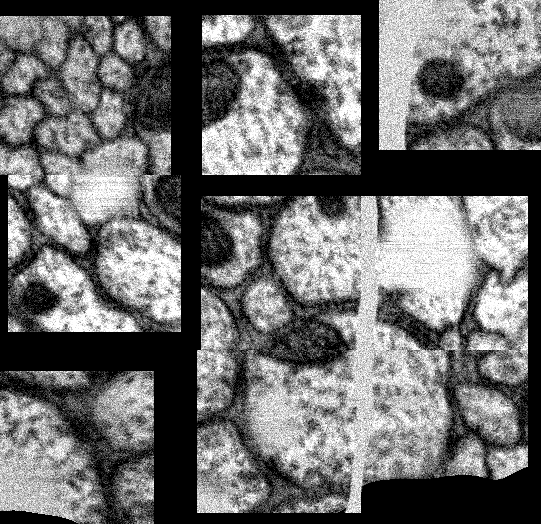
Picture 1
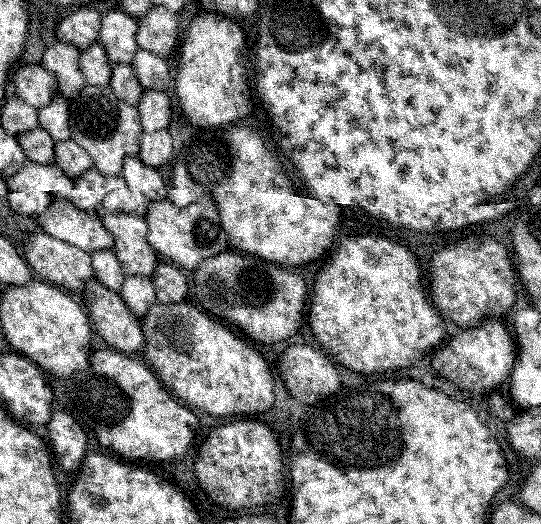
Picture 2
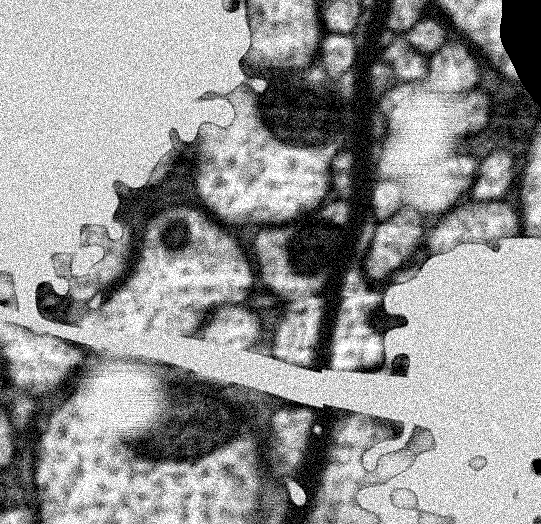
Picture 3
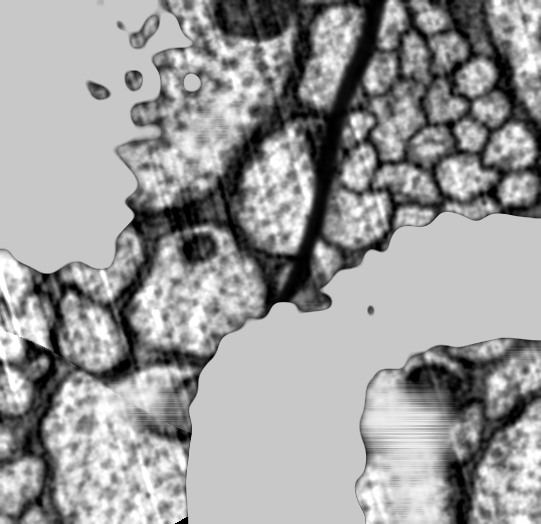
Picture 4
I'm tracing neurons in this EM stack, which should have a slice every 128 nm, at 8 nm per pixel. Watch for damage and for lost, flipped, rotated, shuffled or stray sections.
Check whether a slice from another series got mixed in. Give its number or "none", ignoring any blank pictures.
none

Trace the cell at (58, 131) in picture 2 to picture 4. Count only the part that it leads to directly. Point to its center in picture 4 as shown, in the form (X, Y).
(443, 107)

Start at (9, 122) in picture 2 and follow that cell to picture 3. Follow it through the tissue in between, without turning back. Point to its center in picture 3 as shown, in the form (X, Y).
(429, 34)

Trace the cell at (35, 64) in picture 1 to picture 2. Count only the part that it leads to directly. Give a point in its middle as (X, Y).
(39, 145)

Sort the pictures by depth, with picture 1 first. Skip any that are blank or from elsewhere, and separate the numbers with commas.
1, 3, 4, 2

